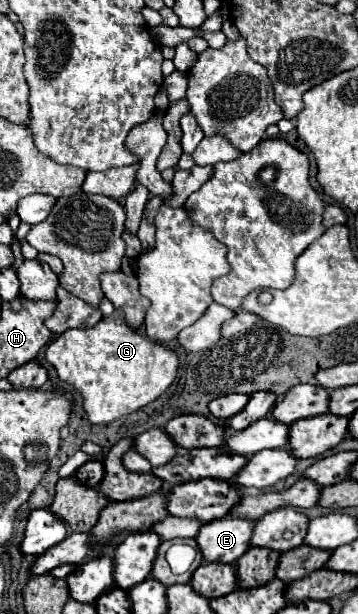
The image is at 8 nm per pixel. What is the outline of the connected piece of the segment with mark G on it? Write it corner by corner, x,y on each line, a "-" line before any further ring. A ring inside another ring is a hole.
115,310
111,316
101,318
91,328
79,328
79,330
75,328
75,330
63,332
47,346
45,356
47,356
47,362
55,366
57,376
81,392
87,418
93,424
113,422
157,400
173,384
179,370
179,356
173,350
165,348
163,344
149,340
141,330
131,328
121,310

